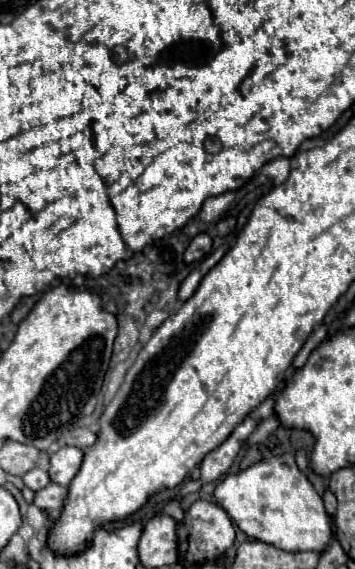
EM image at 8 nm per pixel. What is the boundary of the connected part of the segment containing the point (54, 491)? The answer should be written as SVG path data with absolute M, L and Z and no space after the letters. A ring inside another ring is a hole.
M49 483L47 487L43 487L41 491L35 493L33 505L39 507L39 509L45 509L45 511L53 513L53 511L59 511L63 507L65 499L67 499L67 487Z

